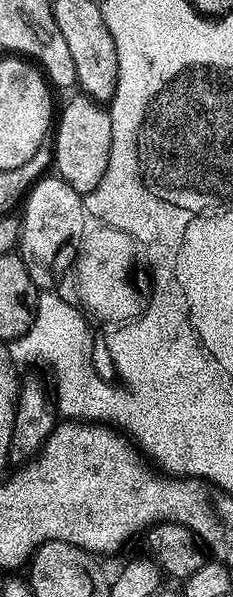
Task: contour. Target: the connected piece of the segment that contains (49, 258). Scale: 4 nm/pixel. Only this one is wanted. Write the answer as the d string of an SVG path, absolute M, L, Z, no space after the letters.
M41 177L32 185L23 200L24 215L19 216L20 242L18 254L26 265L34 285L38 289L52 287L64 270L74 263L74 245L79 244L84 224L84 200L66 181L59 177Z

